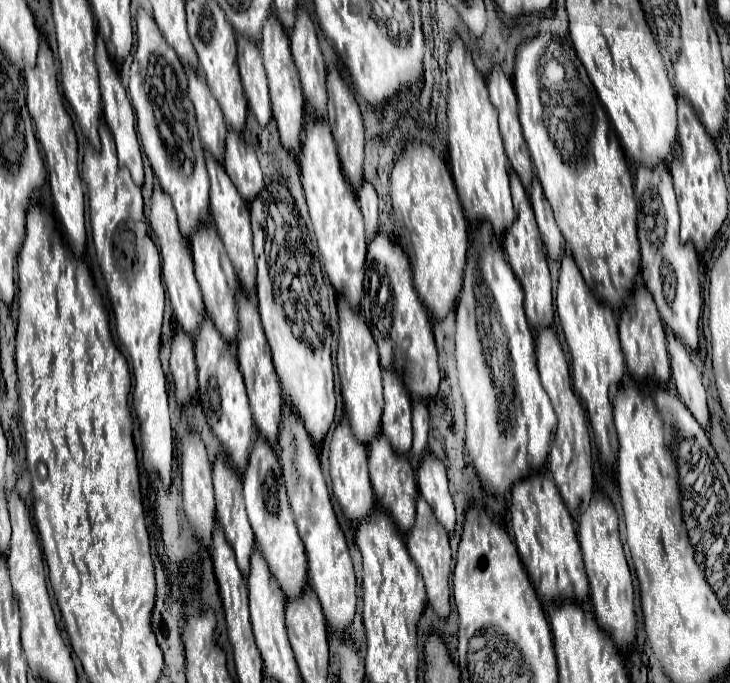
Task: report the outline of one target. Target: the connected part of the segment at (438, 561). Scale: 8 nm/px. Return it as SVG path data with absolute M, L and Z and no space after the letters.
M418 497L416 523L414 523L414 527L412 527L412 531L410 531L408 539L406 539L406 547L408 547L408 553L410 553L412 561L418 565L418 571L424 577L428 605L436 611L436 615L440 619L446 619L450 615L450 573L452 573L450 541L448 541L448 533L436 521L430 505L422 497Z

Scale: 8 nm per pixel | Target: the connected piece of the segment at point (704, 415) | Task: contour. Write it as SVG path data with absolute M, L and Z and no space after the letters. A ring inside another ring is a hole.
M666 329L666 339L668 339L672 383L676 385L678 397L694 415L694 419L700 423L700 427L706 429L710 425L710 413L706 407L706 391L700 381L700 371L690 361L690 353L686 351L686 347L678 339L674 339L670 329Z

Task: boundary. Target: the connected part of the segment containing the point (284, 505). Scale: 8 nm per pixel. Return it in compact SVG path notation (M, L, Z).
M256 437L252 451L250 451L250 463L244 473L244 501L246 501L246 513L250 519L250 525L254 529L254 541L258 551L264 555L270 573L278 581L282 593L286 599L296 599L302 595L306 587L306 553L302 547L302 539L296 531L294 515L290 511L290 503L286 501L286 493L280 493L278 489L266 489L268 475L280 477L280 465L276 461L276 455L272 447L266 443L266 439Z

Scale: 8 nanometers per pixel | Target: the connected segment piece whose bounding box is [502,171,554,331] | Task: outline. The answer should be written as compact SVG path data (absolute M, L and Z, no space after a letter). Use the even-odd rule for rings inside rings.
M510 171L510 189L512 189L512 201L514 201L516 219L514 219L510 231L504 235L502 247L504 247L504 253L508 255L508 263L510 263L512 271L514 271L514 275L516 275L516 279L520 281L520 285L524 289L526 319L528 319L530 327L534 331L538 331L542 327L552 327L554 325L552 281L550 271L548 271L548 265L546 265L544 245L542 245L542 239L538 235L538 227L536 227L536 221L534 221L534 211L530 207L530 201L526 197L526 191L524 191L518 175L514 175L514 171Z

